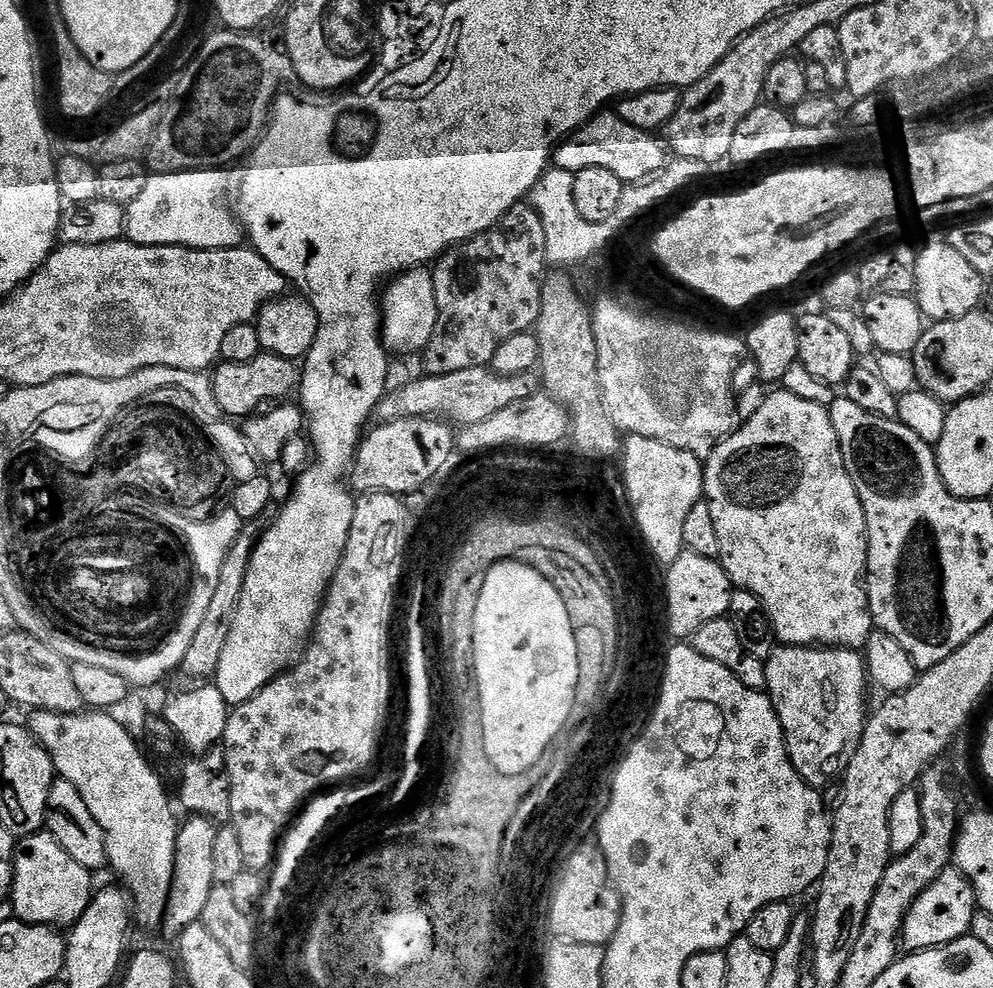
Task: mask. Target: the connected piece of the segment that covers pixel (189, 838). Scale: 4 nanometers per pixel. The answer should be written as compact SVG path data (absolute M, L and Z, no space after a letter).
M205 816L187 817L188 821L179 825L176 834L176 857L174 858L174 878L164 911L162 932L172 938L179 938L186 926L201 923L204 919L206 902L210 902L210 890L218 887L214 878L214 838L217 825Z

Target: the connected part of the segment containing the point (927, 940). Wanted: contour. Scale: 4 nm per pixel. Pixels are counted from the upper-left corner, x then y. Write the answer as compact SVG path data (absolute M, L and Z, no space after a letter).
M949 866L929 888L918 894L906 914L900 935L904 938L924 936L924 948L941 948L943 944L949 944L971 933L974 914L977 911L976 892L972 889L972 881L961 874L959 868Z

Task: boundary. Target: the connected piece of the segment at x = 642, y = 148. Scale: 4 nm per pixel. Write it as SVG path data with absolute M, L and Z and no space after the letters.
M615 111L597 112L596 117L586 122L577 132L560 141L554 153L555 167L578 173L590 170L590 166L602 166L602 170L611 170L624 180L625 185L639 185L663 171L670 160L665 145L656 141L655 135L622 122Z

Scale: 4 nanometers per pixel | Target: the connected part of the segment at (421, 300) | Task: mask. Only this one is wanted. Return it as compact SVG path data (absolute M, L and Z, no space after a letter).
M427 267L411 268L387 281L382 292L382 339L389 353L397 352L400 356L408 356L411 352L423 353L437 322L438 302L432 274Z

